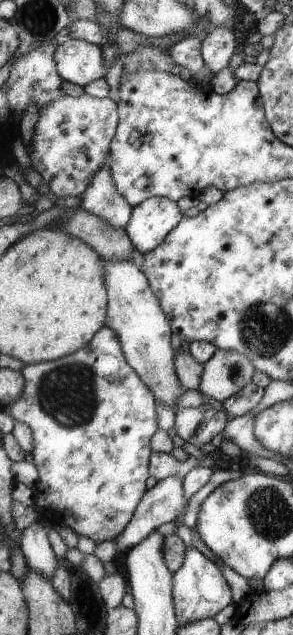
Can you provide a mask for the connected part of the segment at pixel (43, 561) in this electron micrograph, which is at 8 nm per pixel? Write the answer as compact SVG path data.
M38 522L28 525L21 531L20 547L28 567L51 579L59 564L59 559L54 554L47 533L48 528Z

